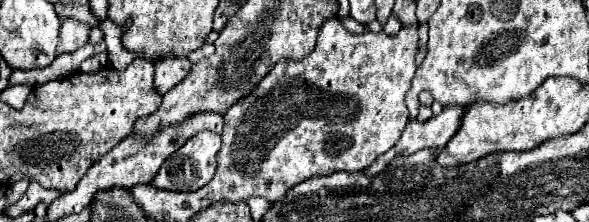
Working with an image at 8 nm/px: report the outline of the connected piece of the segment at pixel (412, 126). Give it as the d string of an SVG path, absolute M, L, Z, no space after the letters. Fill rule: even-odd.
M446 106L438 116L432 116L426 122L410 120L398 144L388 154L378 158L376 164L372 164L364 172L372 176L382 172L388 164L388 158L394 158L394 156L410 156L424 148L432 148L432 150L444 148L444 144L448 144L448 140L454 136L456 128L460 128L460 120L466 108L468 106Z

